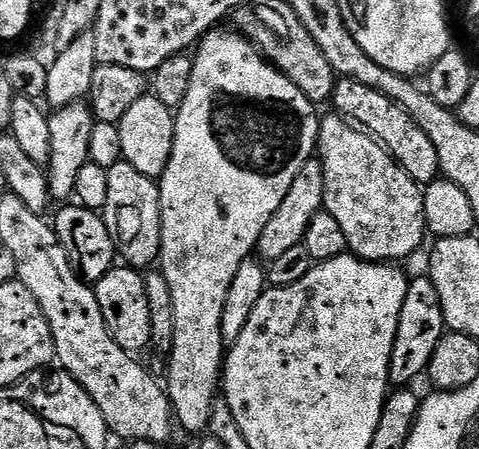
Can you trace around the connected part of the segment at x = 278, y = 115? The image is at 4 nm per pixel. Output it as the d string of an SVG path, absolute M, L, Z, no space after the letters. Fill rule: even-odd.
M215 30L206 33L193 53L192 82L189 83L188 94L181 106L176 109L174 118L172 158L160 178L162 189L160 271L172 290L172 310L176 314L174 349L168 354L170 373L166 376L165 389L166 393L170 395L170 407L174 409L174 420L181 427L183 424L190 432L203 433L209 429L214 404L220 398L220 381L224 376L224 357L228 351L228 345L222 339L221 318L224 314L225 299L228 298L229 287L232 286L233 278L235 278L240 264L251 259L252 253L257 249L260 234L264 230L264 226L268 226L268 218L272 218L272 214L276 214L276 206L280 206L280 202L284 202L284 194L288 194L292 182L296 182L296 174L300 174L304 162L308 162L315 155L318 147L318 125L320 123L319 109L307 98L304 90L300 90L300 86L296 86L296 82L292 82L278 67L271 64L258 51L258 46L253 40L247 40L245 35L239 34L237 31L234 31L235 33L222 31Z

